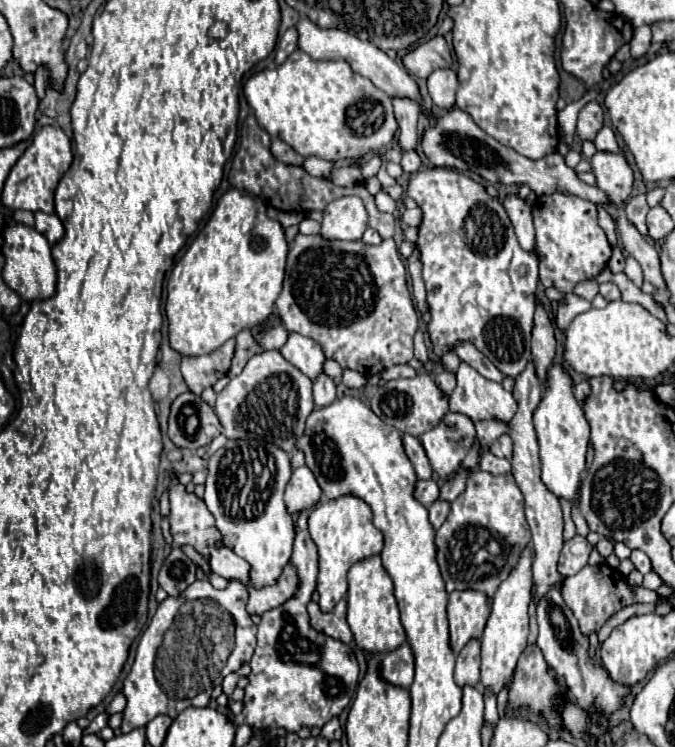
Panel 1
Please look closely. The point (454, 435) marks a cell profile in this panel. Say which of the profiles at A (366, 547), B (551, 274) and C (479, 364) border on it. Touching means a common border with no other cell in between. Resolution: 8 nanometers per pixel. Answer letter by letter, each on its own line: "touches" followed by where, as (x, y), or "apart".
A: apart
B: apart
C: apart

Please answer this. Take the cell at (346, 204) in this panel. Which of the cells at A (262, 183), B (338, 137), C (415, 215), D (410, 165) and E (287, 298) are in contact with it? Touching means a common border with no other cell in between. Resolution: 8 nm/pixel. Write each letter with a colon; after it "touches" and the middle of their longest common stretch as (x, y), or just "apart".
A: touches (343, 195)
B: apart
C: apart
D: apart
E: touches (338, 239)

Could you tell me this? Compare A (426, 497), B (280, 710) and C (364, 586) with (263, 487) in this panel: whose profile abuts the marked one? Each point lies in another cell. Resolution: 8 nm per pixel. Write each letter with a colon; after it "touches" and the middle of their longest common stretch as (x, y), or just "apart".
A: apart
B: touches (292, 548)
C: apart

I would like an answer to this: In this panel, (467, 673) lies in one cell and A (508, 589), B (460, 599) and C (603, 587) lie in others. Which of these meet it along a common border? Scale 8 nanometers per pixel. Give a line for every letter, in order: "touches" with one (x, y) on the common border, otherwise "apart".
A: touches (480, 663)
B: touches (467, 642)
C: apart

